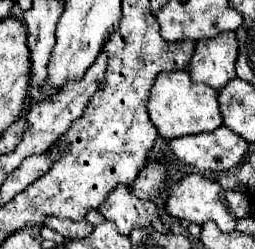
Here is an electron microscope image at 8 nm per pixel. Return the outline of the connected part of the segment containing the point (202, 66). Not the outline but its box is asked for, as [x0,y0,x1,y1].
[186,32,238,88]

